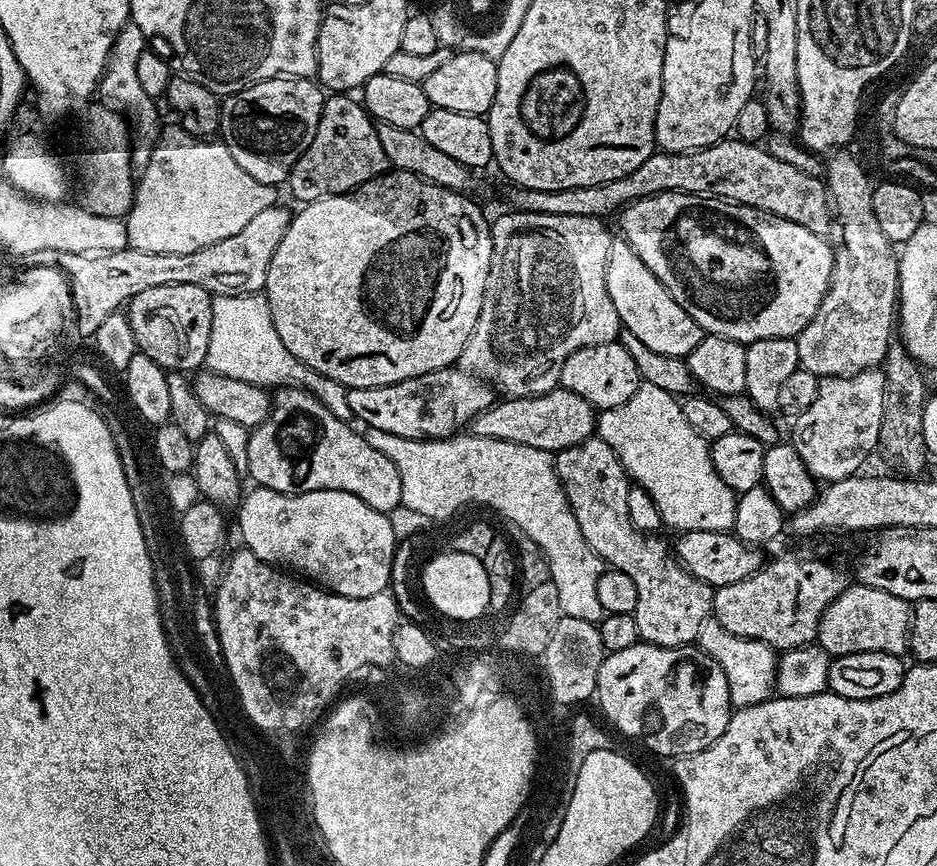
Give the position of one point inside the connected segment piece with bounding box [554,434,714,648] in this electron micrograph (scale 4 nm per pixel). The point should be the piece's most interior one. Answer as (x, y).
(672, 604)

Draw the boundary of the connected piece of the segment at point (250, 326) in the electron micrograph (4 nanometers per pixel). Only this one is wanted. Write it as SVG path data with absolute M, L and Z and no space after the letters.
M251 292L245 296L213 296L212 325L210 326L210 346L208 347L207 367L211 371L245 380L261 386L295 386L313 392L339 420L351 421L350 402L346 402L348 389L338 382L310 370L278 338L274 322L270 318L267 296Z

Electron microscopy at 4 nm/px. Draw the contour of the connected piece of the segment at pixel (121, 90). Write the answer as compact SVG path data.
M131 22L125 24L122 31L116 33L112 41L108 64L100 76L98 85L99 103L105 108L119 112L130 129L132 166L136 170L143 170L146 162L150 162L150 154L162 131L160 112L156 109L157 101L150 94L146 94L144 87L138 82L138 58L144 51L146 51L146 38L142 30L138 30L138 26Z

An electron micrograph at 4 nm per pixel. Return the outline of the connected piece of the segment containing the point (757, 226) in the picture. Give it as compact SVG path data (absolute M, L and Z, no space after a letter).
M659 192L628 205L619 213L619 220L619 235L632 247L634 254L638 254L638 258L642 258L646 266L650 266L650 270L656 275L658 282L662 282L665 290L672 295L674 302L678 302L678 306L682 306L682 310L686 310L686 314L690 314L690 318L694 318L694 322L698 322L698 326L709 336L730 338L745 346L762 338L786 338L787 336L795 338L814 318L814 314L817 314L831 284L836 253L833 246L827 244L829 241L825 237L806 230L806 226L798 226L798 222L790 222L786 218L745 204L732 204L729 200L715 200L709 196L692 196L688 192Z

